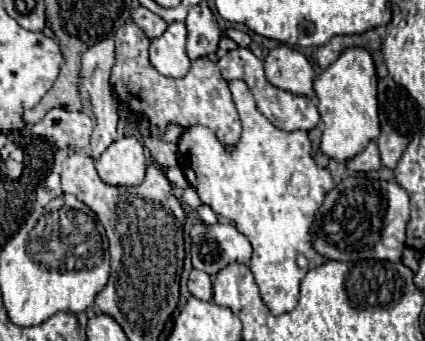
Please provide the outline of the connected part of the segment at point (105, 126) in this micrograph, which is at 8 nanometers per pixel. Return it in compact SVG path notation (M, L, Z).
M103 39L83 53L83 77L85 77L83 87L91 95L93 111L97 117L97 125L93 131L93 143L95 145L91 145L91 153L89 153L91 159L97 159L115 141L115 129L117 129L117 121L119 121L119 113L117 113L119 103L117 103L115 93L113 93L113 87L109 85L109 73L111 73L113 63L115 63L115 41L113 39Z

